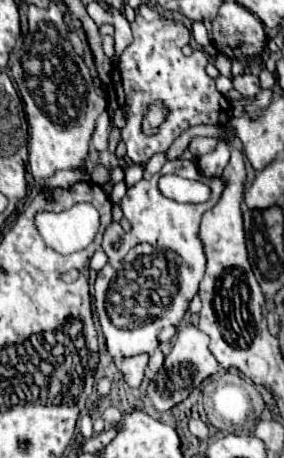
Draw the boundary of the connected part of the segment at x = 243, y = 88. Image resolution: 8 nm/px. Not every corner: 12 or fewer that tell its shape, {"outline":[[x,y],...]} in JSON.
{"outline":[[255,73],[233,77],[233,85],[243,97],[255,97],[261,91]]}

